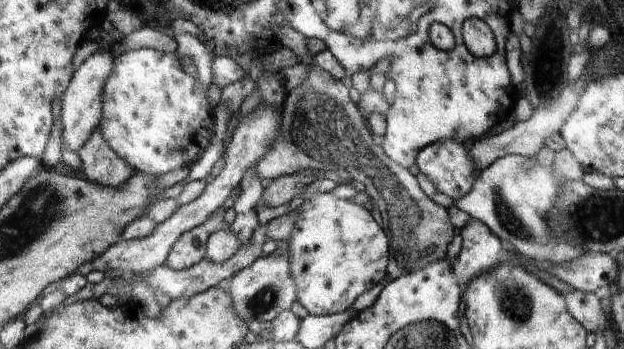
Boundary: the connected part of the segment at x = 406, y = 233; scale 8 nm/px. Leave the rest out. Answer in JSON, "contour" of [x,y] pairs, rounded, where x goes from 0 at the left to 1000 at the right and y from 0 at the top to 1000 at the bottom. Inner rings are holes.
{"contour":[[[498,186],[486,235],[465,261],[458,295],[452,298],[447,381],[409,476],[415,519],[498,484],[518,487],[521,513],[542,527],[548,513],[540,493],[559,493],[566,516],[582,521],[587,553],[611,610],[612,653],[625,691],[622,805],[673,779],[691,754],[713,742],[716,705],[729,676],[718,599],[688,567],[675,544],[667,504],[630,464],[614,421],[598,404],[588,338],[559,278],[553,238],[514,192]]]}

